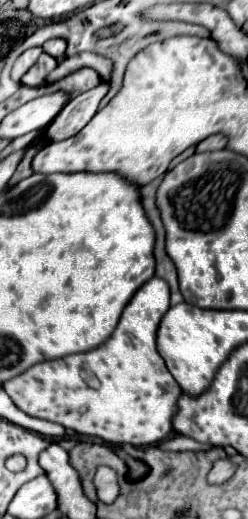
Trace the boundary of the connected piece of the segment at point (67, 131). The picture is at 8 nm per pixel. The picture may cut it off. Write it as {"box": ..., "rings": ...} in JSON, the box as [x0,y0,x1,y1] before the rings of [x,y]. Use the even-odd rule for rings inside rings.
{"box":[46,85,106,141],"rings":[[[98,85],[86,93],[80,93],[78,97],[74,97],[64,109],[62,113],[56,117],[56,121],[50,123],[46,135],[52,141],[64,141],[68,137],[74,137],[82,127],[86,127],[86,123],[94,117],[94,113],[98,111],[100,99],[106,95],[106,85]]]}

